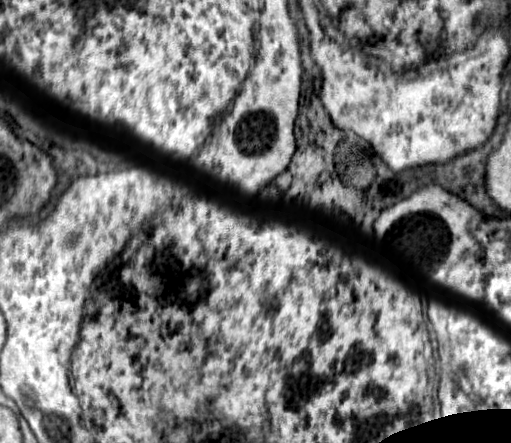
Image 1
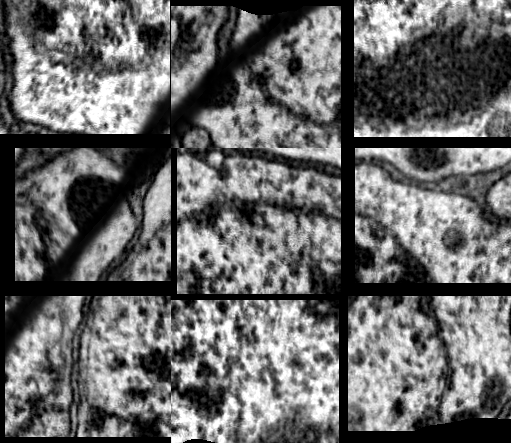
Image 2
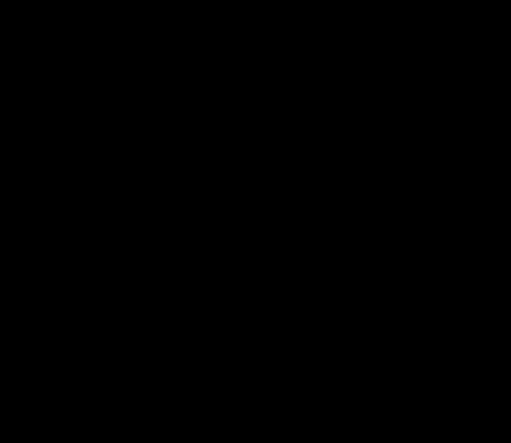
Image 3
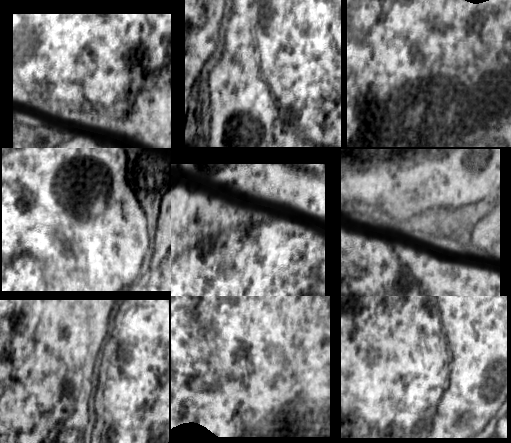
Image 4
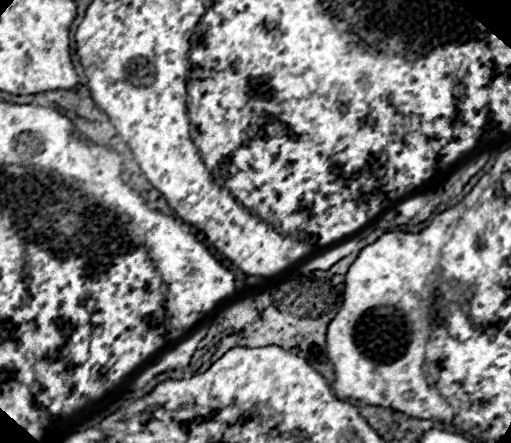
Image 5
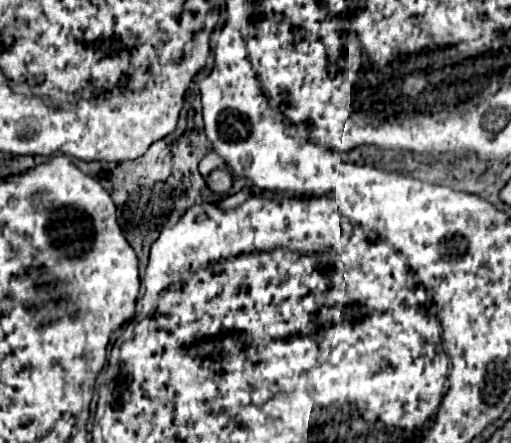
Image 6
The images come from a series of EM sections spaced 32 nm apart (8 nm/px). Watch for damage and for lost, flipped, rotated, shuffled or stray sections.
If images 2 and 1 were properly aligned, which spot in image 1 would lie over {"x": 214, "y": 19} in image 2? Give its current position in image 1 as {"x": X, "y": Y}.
{"x": 307, "y": 12}

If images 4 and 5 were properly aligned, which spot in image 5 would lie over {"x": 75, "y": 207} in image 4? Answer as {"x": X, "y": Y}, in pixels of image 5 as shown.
{"x": 401, "y": 325}

